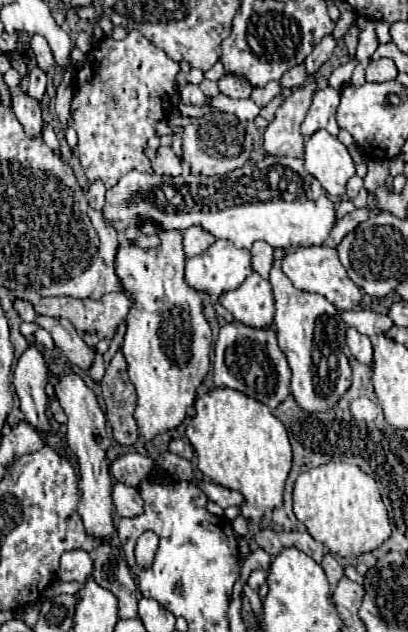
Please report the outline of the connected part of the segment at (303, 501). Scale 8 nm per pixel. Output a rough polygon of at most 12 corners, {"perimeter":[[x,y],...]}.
{"perimeter":[[328,462],[300,474],[294,514],[334,556],[390,538],[372,476]]}

